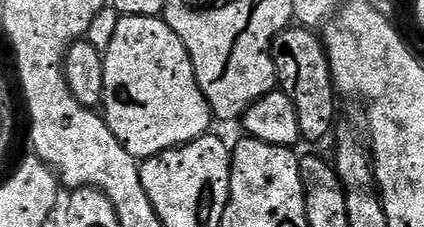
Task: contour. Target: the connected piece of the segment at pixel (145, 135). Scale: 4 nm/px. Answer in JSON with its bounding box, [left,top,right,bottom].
[102,16,214,160]

